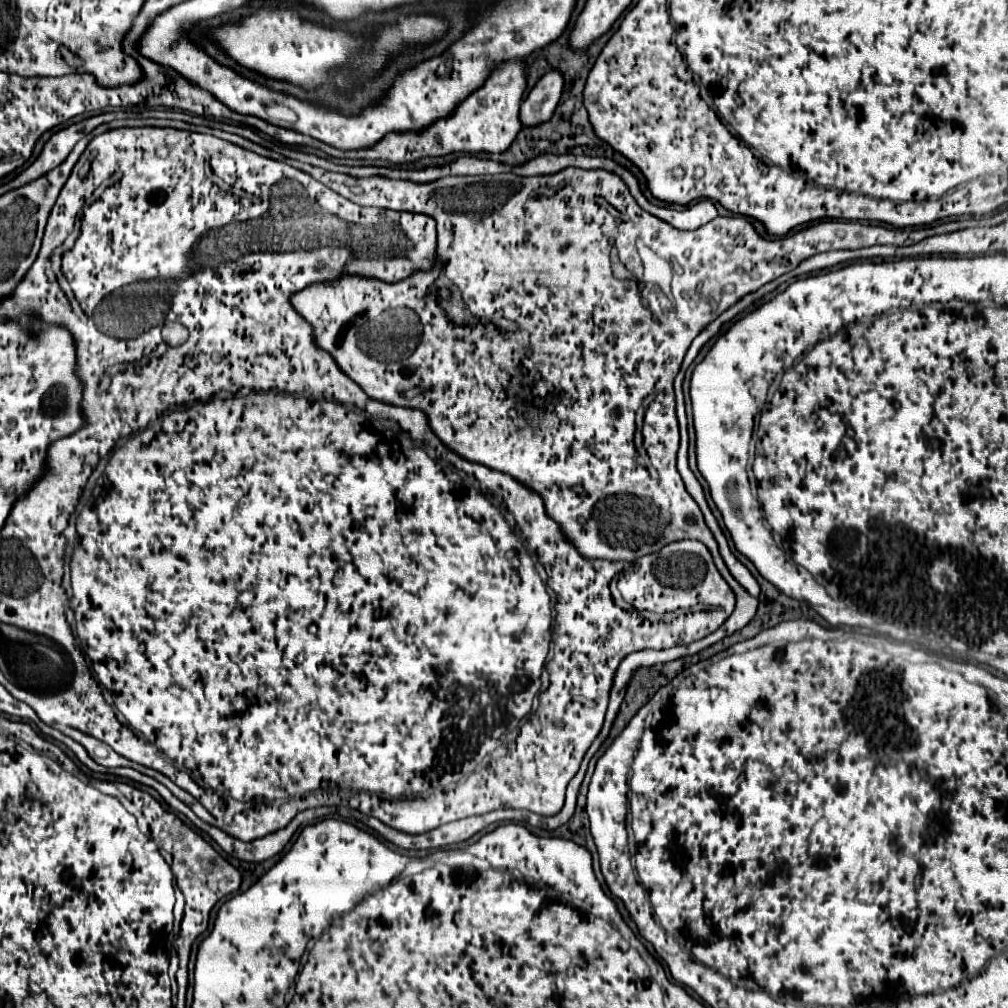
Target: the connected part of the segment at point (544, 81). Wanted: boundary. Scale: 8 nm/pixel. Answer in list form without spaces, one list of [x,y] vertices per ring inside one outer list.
[[[553,69],[547,75],[543,75],[531,89],[529,97],[523,101],[521,123],[531,127],[549,121],[559,103],[561,91],[563,91],[563,73],[559,69]]]

